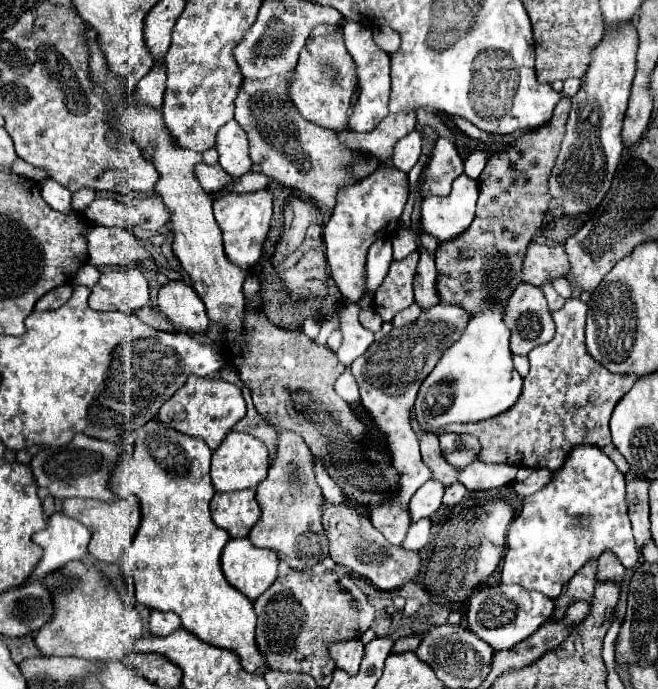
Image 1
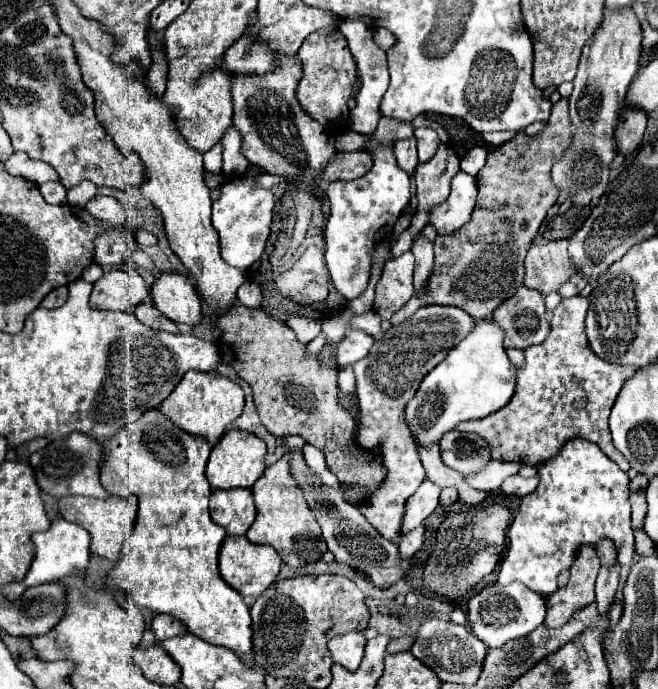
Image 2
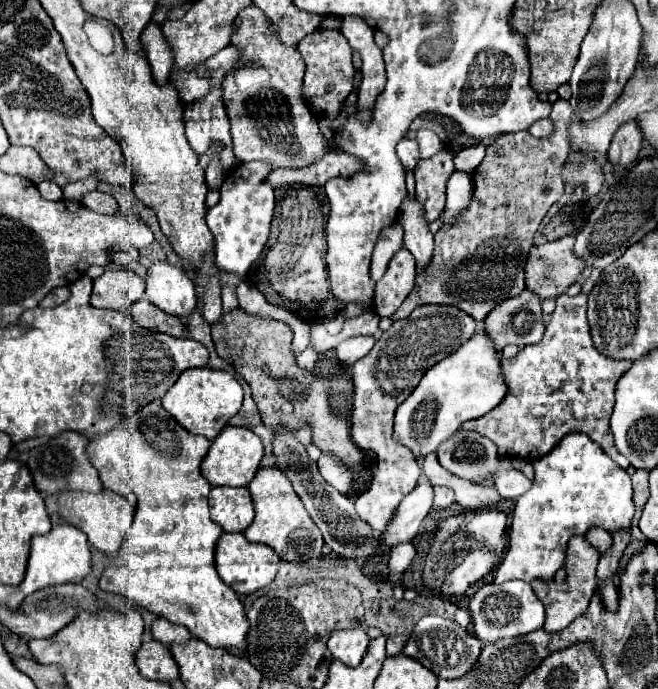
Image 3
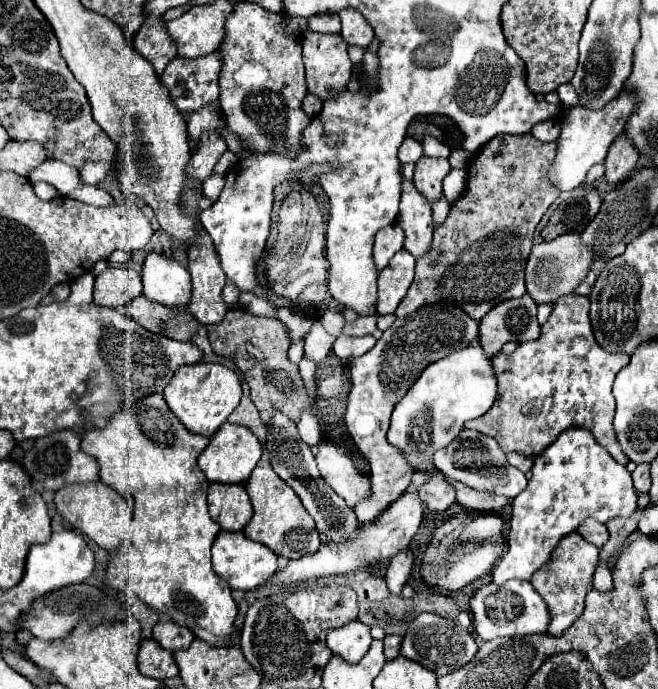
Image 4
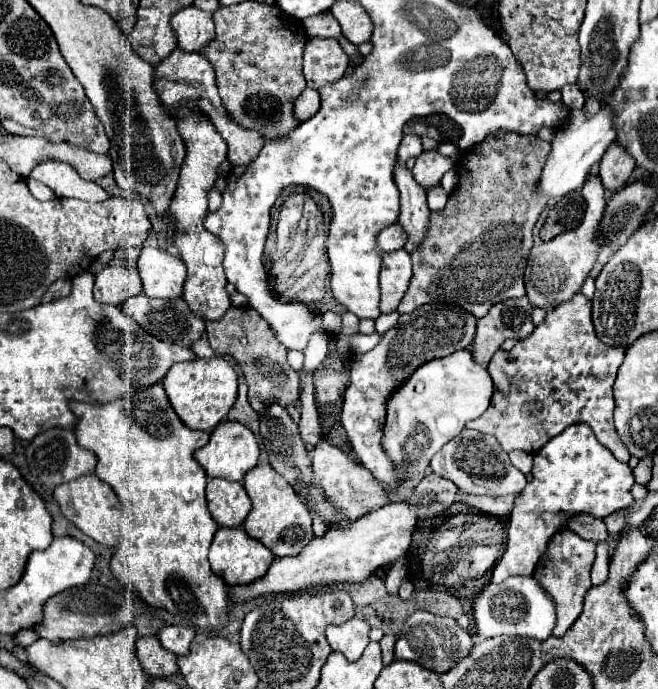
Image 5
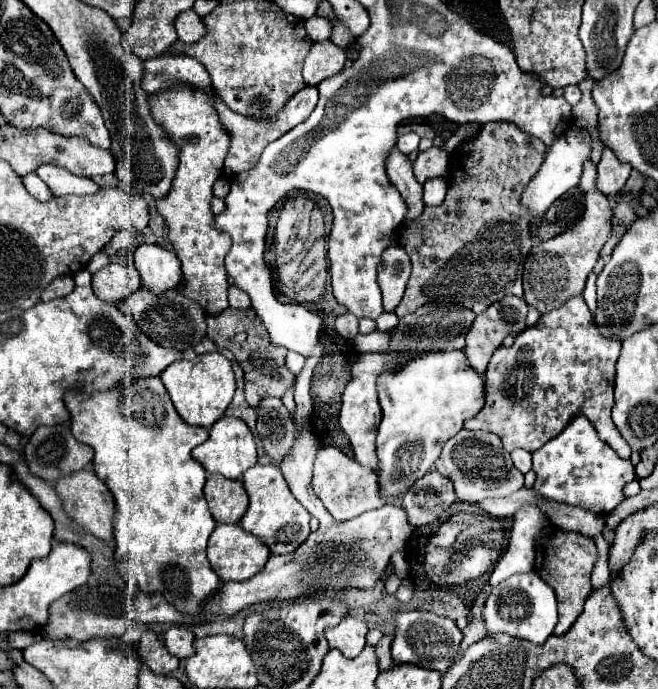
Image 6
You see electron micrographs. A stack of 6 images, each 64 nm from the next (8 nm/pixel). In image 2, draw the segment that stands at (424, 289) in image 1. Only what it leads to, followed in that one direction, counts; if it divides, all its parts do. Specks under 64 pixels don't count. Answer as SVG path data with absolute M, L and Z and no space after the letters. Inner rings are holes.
M418 234L412 242L410 252L416 258L416 270L414 270L414 288L422 290L430 272L432 272L432 260L434 260L434 250L432 250L432 242L428 238L424 238L422 234Z

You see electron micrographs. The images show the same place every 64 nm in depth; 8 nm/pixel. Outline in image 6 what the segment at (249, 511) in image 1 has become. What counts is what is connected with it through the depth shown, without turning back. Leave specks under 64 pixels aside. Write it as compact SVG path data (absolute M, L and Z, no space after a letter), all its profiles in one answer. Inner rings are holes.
M210 474L204 484L210 512L220 524L236 524L248 508L248 494L240 480Z

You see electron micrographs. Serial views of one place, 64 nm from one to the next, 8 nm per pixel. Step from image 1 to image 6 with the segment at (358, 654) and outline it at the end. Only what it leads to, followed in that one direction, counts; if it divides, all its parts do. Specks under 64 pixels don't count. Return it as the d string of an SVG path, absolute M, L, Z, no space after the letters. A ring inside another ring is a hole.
M344 616L342 622L326 630L326 640L330 648L340 650L348 658L356 658L366 644L366 624L354 616Z

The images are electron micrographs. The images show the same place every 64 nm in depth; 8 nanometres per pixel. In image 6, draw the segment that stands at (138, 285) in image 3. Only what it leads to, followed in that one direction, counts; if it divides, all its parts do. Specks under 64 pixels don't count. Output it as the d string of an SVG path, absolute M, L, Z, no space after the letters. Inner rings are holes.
M108 264L92 274L92 288L100 300L116 304L140 288L140 276L136 268Z

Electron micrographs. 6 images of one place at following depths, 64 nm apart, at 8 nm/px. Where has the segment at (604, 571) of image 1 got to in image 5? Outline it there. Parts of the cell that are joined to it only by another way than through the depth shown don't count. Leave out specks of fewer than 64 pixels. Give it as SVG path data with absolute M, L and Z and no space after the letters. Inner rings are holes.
M572 516L568 522L566 522L566 528L576 532L580 538L584 540L590 540L590 542L598 542L598 540L606 540L608 536L608 530L606 530L606 524L604 520L598 520L594 516Z

